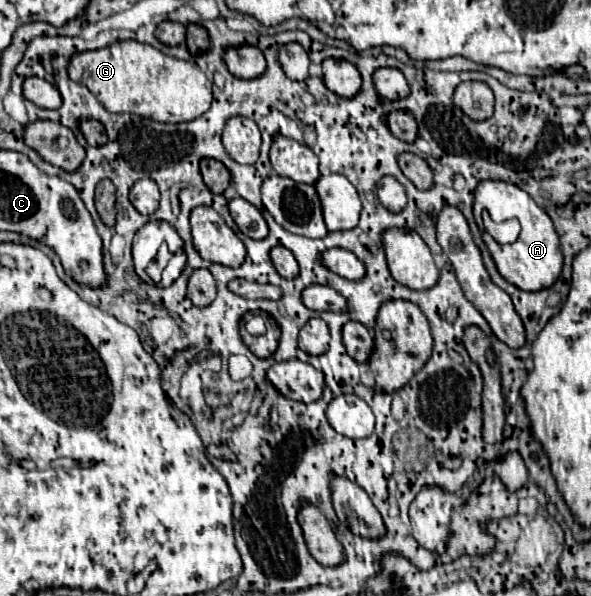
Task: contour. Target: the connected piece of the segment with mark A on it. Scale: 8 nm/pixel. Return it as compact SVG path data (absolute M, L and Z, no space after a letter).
M484 180L478 184L474 196L476 196L476 204L480 204L484 210L488 210L492 220L502 222L502 220L516 218L520 222L518 240L512 244L498 244L496 240L492 240L492 236L482 236L486 246L490 248L490 254L492 254L500 274L508 282L518 286L520 290L532 292L532 290L550 288L558 280L560 270L562 270L562 250L560 250L558 234L554 230L550 216L516 184Z

